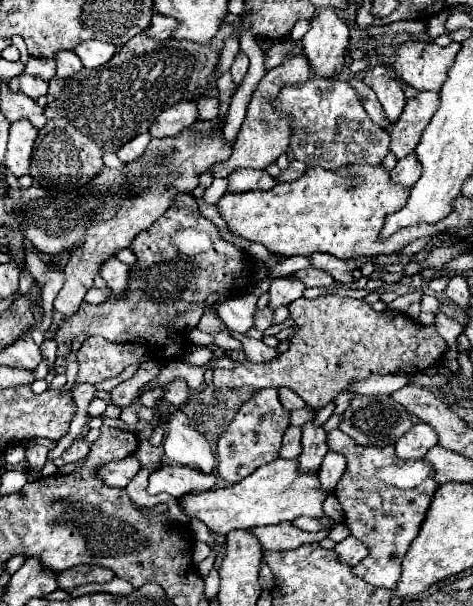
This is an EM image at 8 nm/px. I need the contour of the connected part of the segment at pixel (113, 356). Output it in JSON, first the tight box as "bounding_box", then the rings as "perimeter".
{"bounding_box":[77,336,147,382],"perimeter":[[[99,336],[87,338],[77,352],[81,366],[77,382],[101,382],[119,376],[127,366],[145,362],[147,358],[147,348],[141,344],[115,344]]]}

